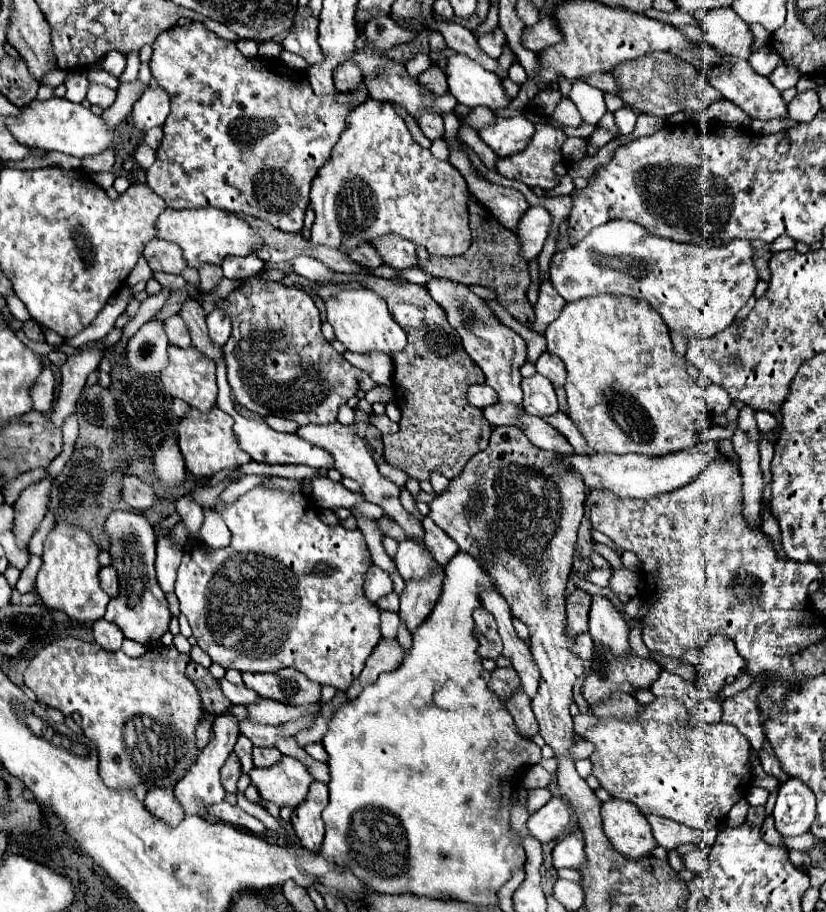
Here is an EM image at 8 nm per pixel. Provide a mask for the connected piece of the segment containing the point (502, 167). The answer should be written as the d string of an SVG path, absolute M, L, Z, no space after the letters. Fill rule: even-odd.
M535 125L535 137L529 147L513 157L497 159L497 171L507 179L523 181L529 187L541 187L545 191L553 189L559 179L555 177L553 165L563 161L561 145L567 139L561 129L551 125Z

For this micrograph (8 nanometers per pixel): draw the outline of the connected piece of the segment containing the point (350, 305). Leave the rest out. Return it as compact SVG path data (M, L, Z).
M345 289L335 297L329 297L325 305L327 305L327 321L331 323L337 341L341 341L347 351L353 353L379 351L385 355L395 355L405 349L407 345L405 331L393 321L387 303L377 293L369 289Z

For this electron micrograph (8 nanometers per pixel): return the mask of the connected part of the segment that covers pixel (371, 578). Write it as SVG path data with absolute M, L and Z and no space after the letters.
M373 565L371 571L367 573L367 579L365 579L365 597L369 601L377 601L377 599L389 595L391 591L393 591L391 577L383 569Z

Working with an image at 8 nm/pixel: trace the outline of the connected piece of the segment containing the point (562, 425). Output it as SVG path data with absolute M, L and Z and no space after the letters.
M557 411L555 415L543 417L543 419L545 419L551 427L555 427L561 435L567 437L567 441L573 445L575 453L581 453L581 455L591 455L591 453L593 453L593 451L587 447L587 443L585 443L585 439L583 439L583 435L579 433L579 429L569 421L569 417L567 417L565 413Z

